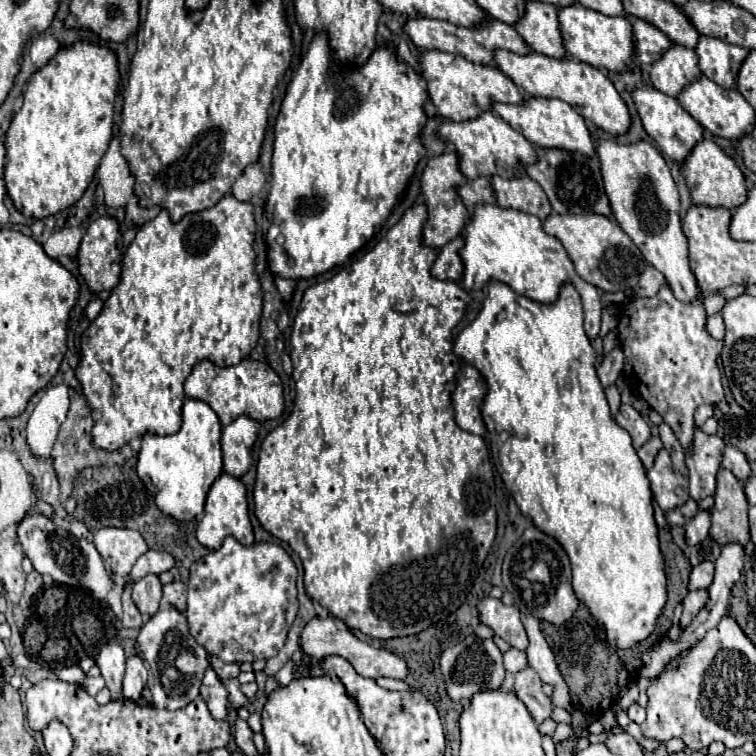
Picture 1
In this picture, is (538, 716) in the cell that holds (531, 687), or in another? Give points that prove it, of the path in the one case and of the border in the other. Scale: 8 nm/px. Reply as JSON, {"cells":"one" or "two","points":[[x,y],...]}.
{"cells":"one","points":[[546,707]]}

